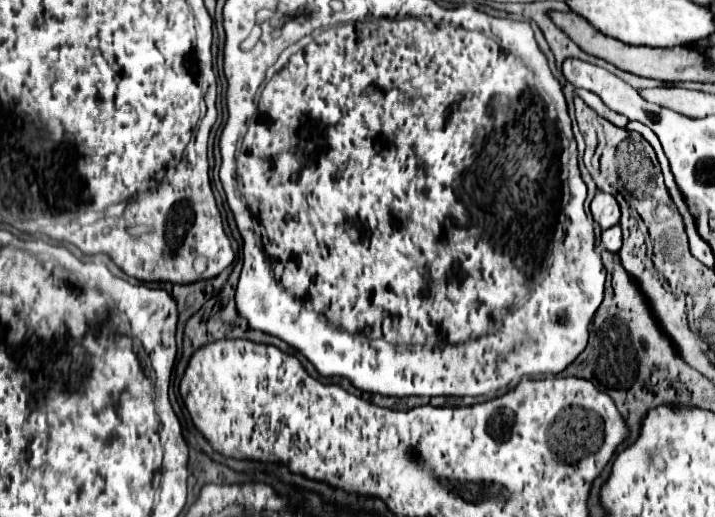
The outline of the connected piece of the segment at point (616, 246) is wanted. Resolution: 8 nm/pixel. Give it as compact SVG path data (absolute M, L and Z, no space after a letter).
M613 225L613 229L605 229L601 233L601 243L611 253L617 253L621 249L621 225Z

